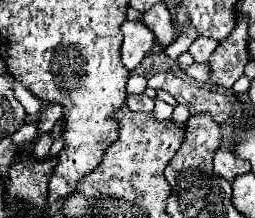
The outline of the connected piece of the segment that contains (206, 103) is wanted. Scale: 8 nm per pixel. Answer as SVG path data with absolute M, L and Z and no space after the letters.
M171 71L153 75L147 87L169 91L177 99L177 103L183 103L189 107L191 115L211 113L211 117L217 123L227 123L229 117L233 115L233 103L225 93L217 91L211 85L197 85L193 79L175 75Z

